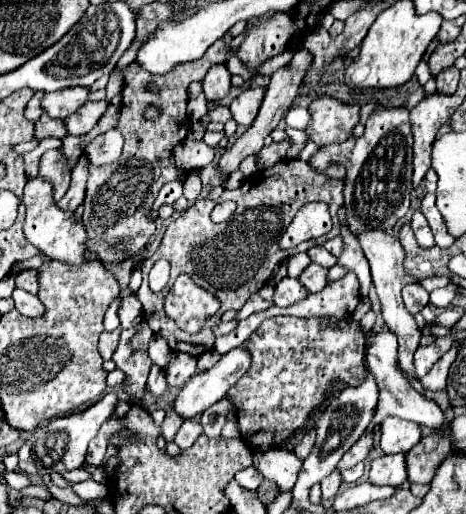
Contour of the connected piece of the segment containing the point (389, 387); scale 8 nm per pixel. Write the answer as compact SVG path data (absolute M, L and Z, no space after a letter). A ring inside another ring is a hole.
M380 332L380 334L374 334L374 338L368 342L368 368L370 372L376 376L378 380L378 386L380 386L380 402L376 406L376 412L372 419L372 422L366 428L363 435L366 435L374 426L381 424L386 416L396 416L396 418L404 418L404 420L414 420L416 424L424 424L428 428L434 428L434 430L448 430L448 420L444 416L444 412L440 410L440 406L426 398L424 394L416 392L408 380L400 374L400 370L396 368L396 334L394 332Z

